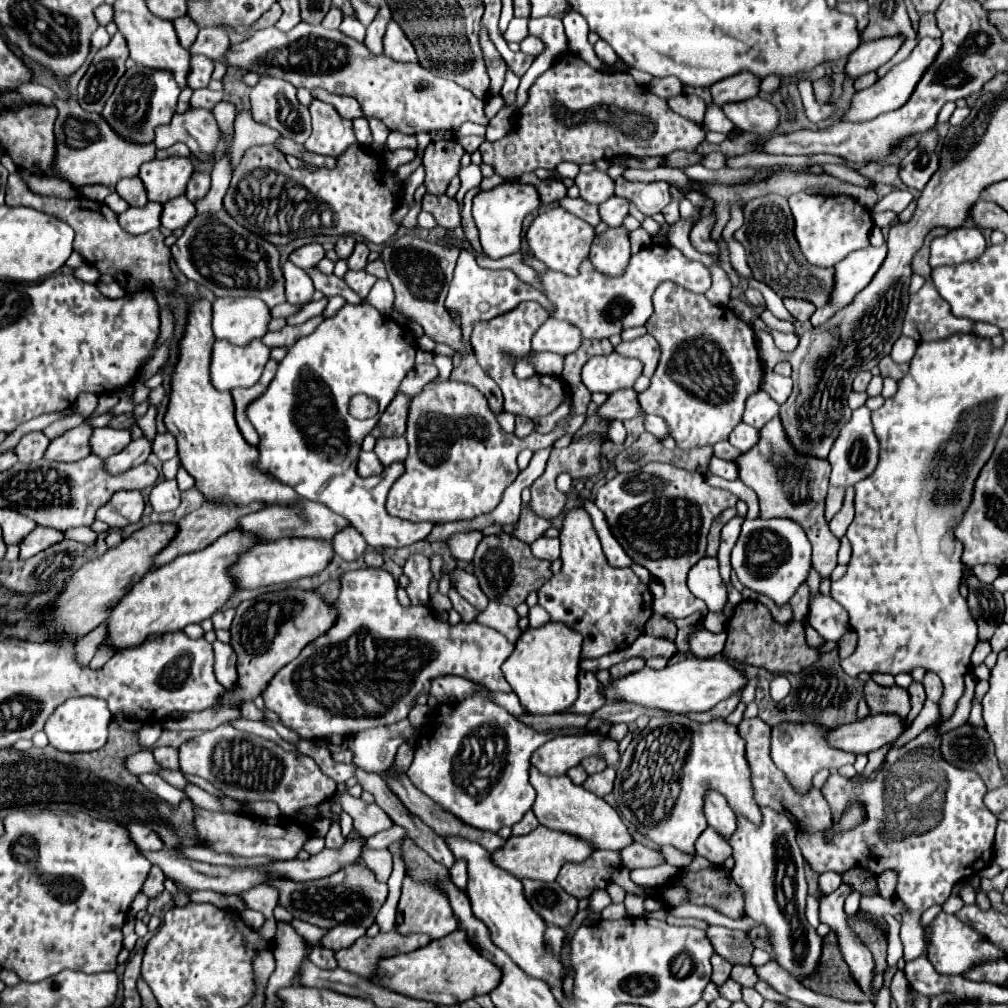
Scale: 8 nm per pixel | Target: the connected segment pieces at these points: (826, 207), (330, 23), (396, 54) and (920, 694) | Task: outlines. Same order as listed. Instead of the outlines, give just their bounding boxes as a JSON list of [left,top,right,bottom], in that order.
[[789,192,873,268],[321,6,343,30],[383,22,417,62],[907,682,925,724]]

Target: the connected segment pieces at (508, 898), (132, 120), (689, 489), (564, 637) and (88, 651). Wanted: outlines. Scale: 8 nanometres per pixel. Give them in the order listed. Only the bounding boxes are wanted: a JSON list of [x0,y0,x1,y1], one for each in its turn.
[[445,836,563,1000],[101,66,181,144],[597,462,737,620],[503,622,583,716],[75,624,107,664]]

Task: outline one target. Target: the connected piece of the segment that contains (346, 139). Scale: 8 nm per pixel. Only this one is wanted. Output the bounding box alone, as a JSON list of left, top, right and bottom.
[305,100,355,156]

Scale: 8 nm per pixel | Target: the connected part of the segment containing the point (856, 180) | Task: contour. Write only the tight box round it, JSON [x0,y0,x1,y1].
[821,164,873,188]

